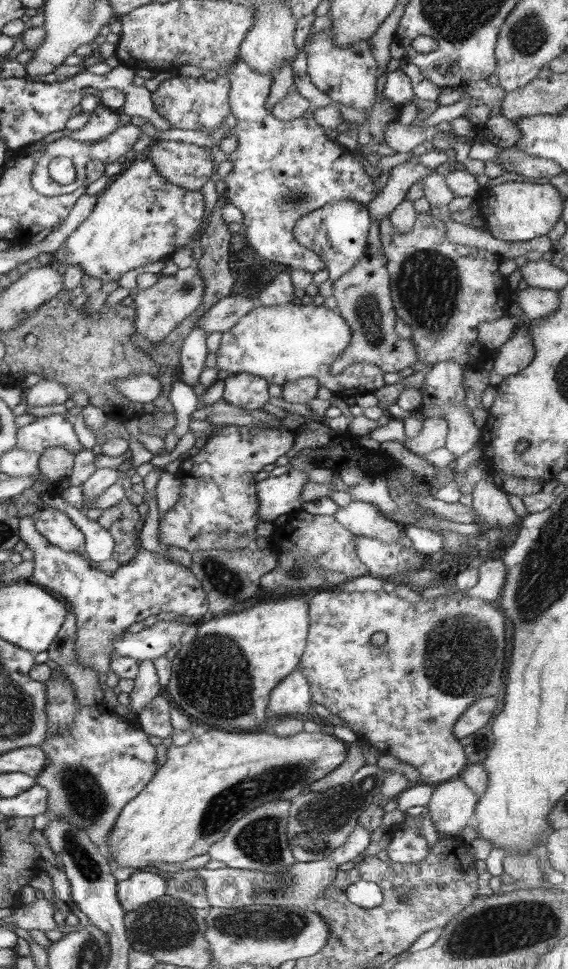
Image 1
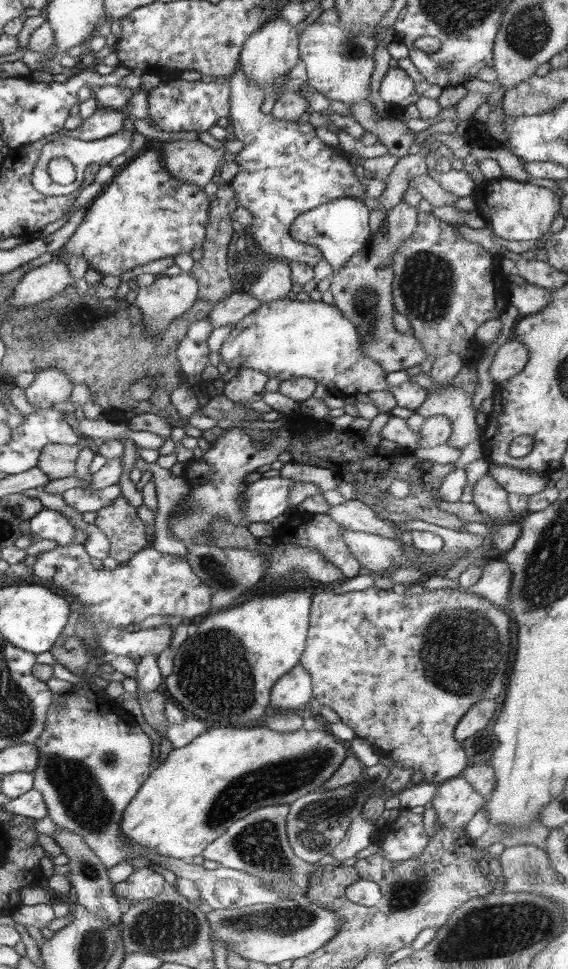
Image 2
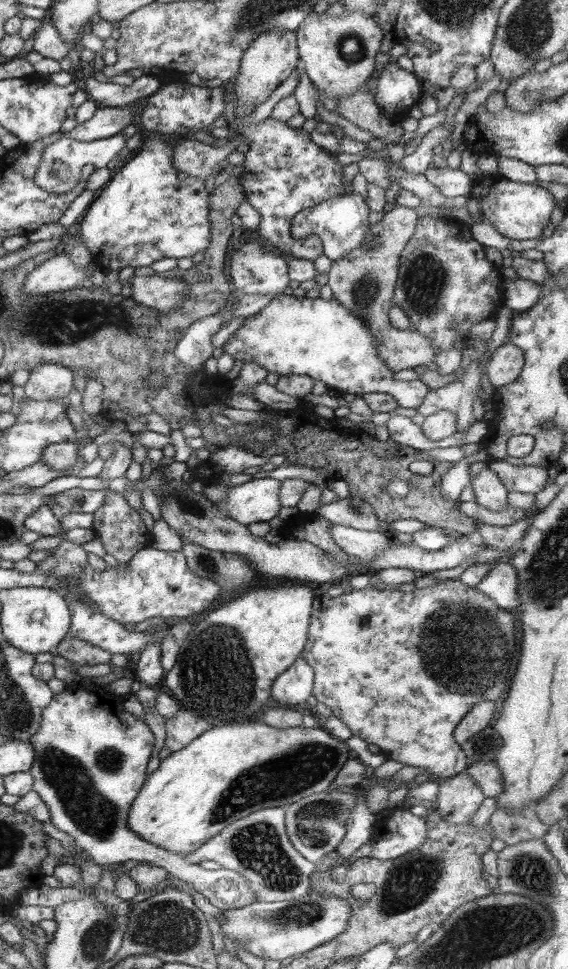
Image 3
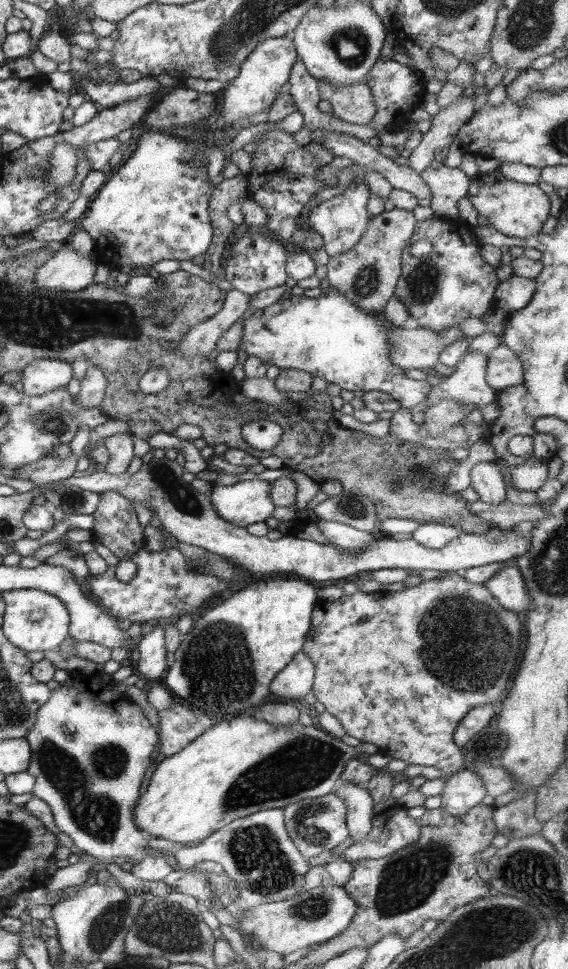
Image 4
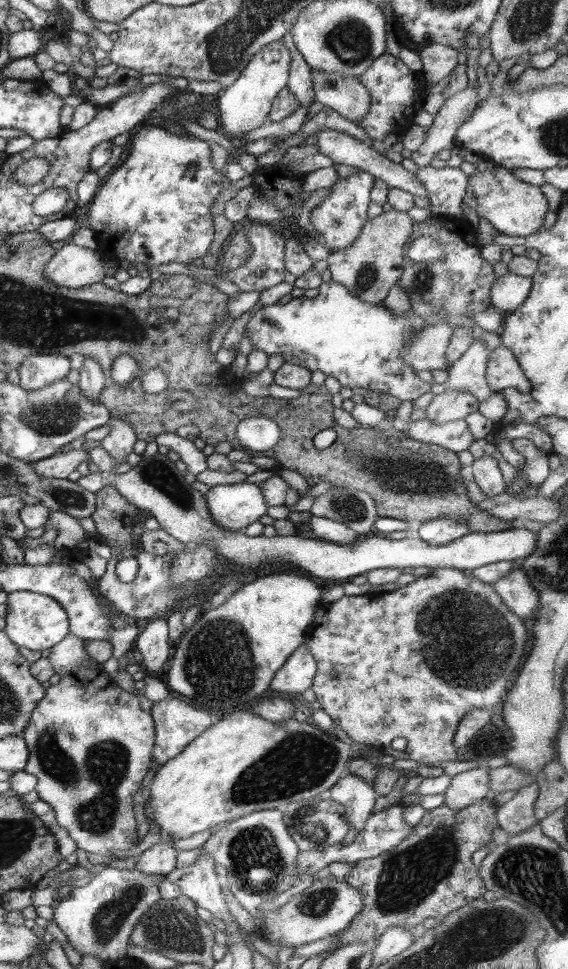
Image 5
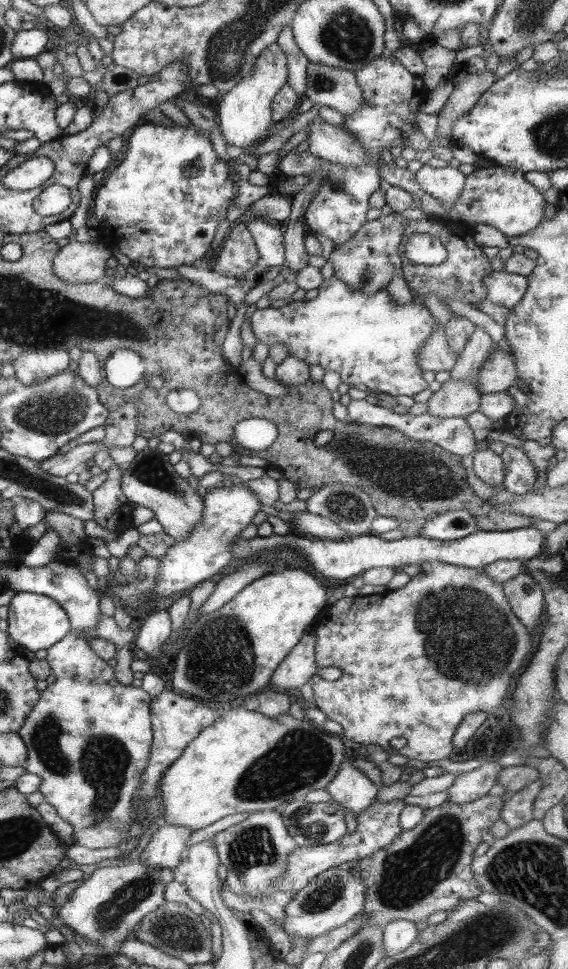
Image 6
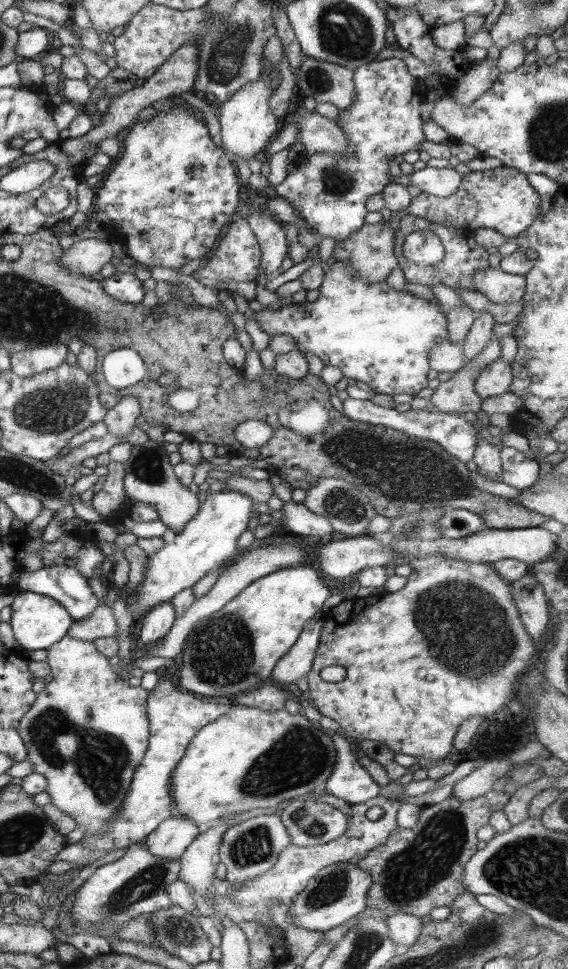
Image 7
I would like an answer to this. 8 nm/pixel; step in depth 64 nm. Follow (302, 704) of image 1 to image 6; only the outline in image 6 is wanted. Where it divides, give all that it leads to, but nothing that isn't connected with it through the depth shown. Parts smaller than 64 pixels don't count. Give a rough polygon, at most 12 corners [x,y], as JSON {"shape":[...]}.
{"shape":[[314,625],[276,668],[278,692],[300,688],[317,674]]}

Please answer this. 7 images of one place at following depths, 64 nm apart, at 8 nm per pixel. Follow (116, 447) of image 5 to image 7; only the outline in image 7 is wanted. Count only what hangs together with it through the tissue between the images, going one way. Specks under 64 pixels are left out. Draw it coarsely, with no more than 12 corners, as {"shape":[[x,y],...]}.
{"shape":[[128,394],[107,409],[103,422],[110,434],[127,436],[141,406]]}

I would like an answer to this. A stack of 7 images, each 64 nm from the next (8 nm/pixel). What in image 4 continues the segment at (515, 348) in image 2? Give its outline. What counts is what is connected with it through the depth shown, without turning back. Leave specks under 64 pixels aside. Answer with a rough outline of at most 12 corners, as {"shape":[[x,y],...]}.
{"shape":[[498,345],[488,353],[486,380],[494,389],[523,385],[517,352]]}

